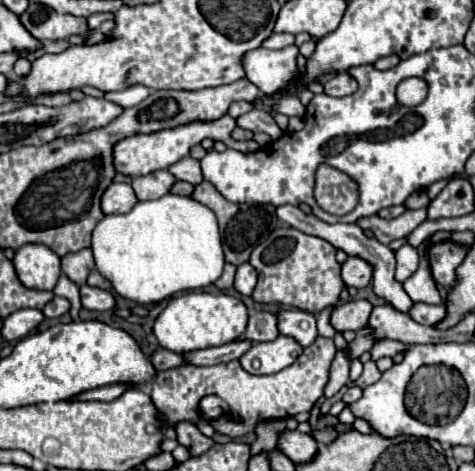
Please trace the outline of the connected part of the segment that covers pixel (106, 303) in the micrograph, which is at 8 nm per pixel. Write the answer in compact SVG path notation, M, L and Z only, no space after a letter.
M83 285L81 287L81 303L85 309L91 309L91 311L111 311L115 307L115 297L111 291Z

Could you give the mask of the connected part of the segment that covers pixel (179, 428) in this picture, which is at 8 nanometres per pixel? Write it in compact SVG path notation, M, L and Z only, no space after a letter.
M179 421L175 425L175 433L177 433L177 441L185 445L191 451L191 455L205 453L213 445L213 439L201 435L199 429L191 421Z

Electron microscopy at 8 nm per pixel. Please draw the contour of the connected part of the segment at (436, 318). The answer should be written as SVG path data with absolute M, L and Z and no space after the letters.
M415 303L413 309L409 311L409 315L421 323L421 325L431 325L435 327L437 323L441 323L447 317L447 309L445 305L427 305L427 303Z

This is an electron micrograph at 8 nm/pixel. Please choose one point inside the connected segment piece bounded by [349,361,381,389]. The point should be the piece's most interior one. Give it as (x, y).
(370, 374)

